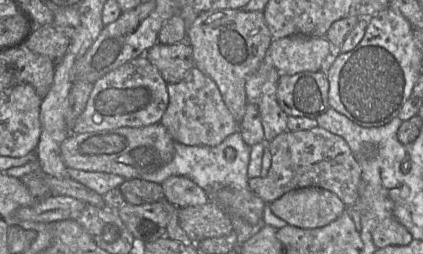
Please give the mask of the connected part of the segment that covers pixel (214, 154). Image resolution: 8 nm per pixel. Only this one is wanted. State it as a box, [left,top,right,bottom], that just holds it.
[141,131,251,192]

